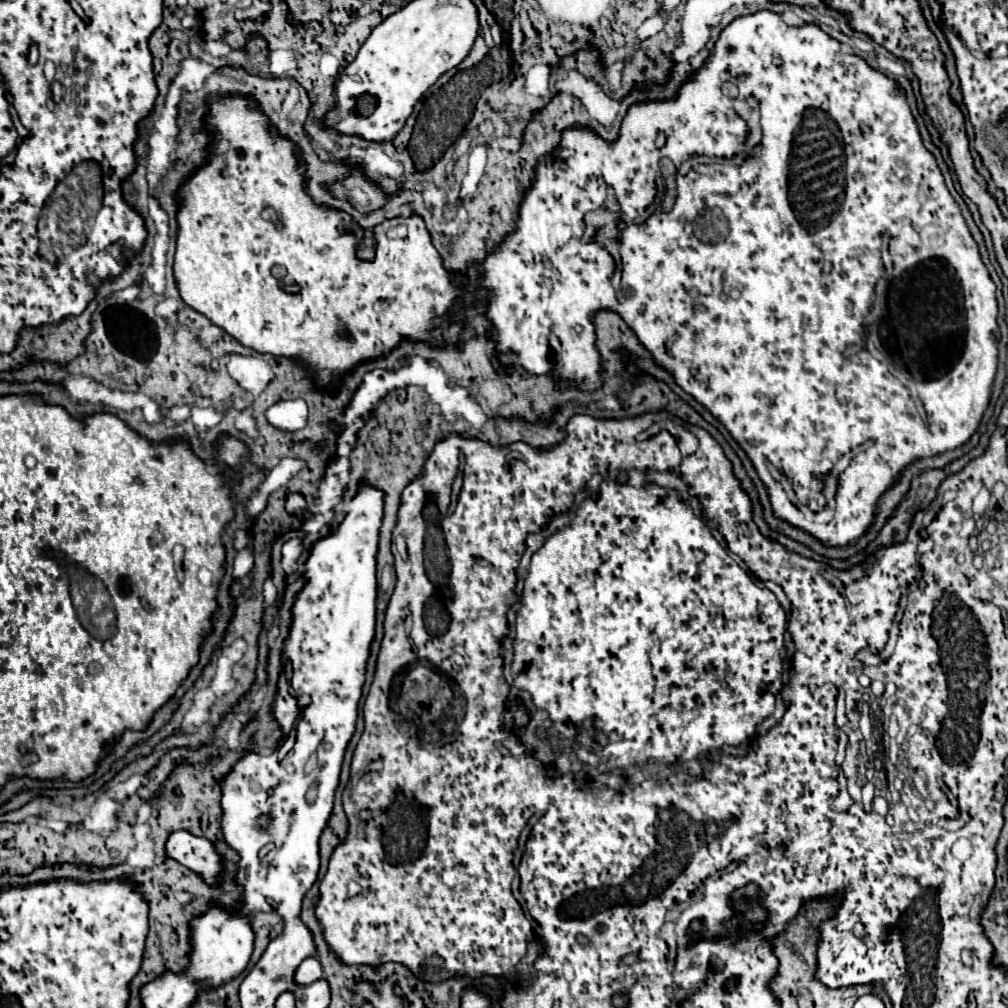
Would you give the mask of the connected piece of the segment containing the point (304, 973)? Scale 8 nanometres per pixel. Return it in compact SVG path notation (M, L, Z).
M308 957L302 961L302 965L296 969L296 975L294 975L294 981L296 983L302 983L302 985L308 985L308 983L314 983L322 977L322 967L318 963L316 957Z

